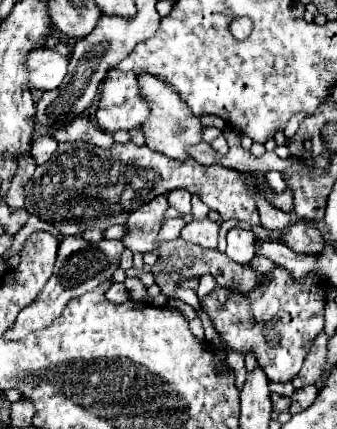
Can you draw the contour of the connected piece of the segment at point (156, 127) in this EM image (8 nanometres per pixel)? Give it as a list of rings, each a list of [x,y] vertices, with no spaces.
[[[141,74],[139,86],[141,86],[145,98],[151,102],[149,122],[145,122],[145,128],[141,128],[143,134],[145,134],[147,146],[151,150],[157,150],[157,152],[169,156],[169,158],[175,158],[175,160],[181,160],[181,162],[187,160],[187,156],[189,156],[187,154],[187,148],[193,146],[193,144],[199,144],[201,142],[201,136],[203,136],[201,116],[193,116],[193,112],[179,98],[179,94],[169,84],[157,80],[151,74]]]

